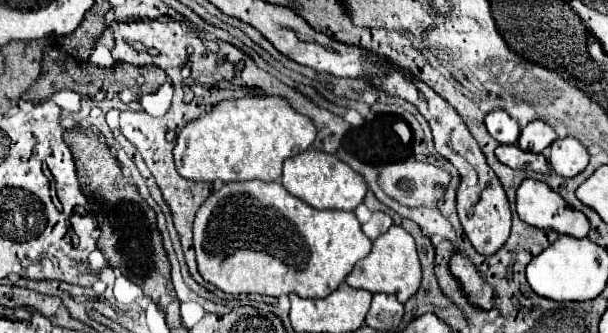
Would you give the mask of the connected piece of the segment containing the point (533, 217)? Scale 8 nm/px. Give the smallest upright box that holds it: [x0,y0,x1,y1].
[517,179,589,239]

